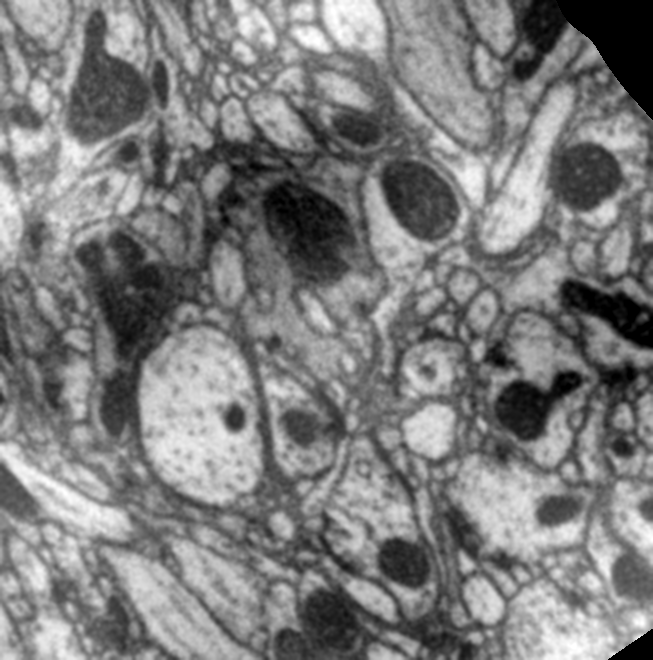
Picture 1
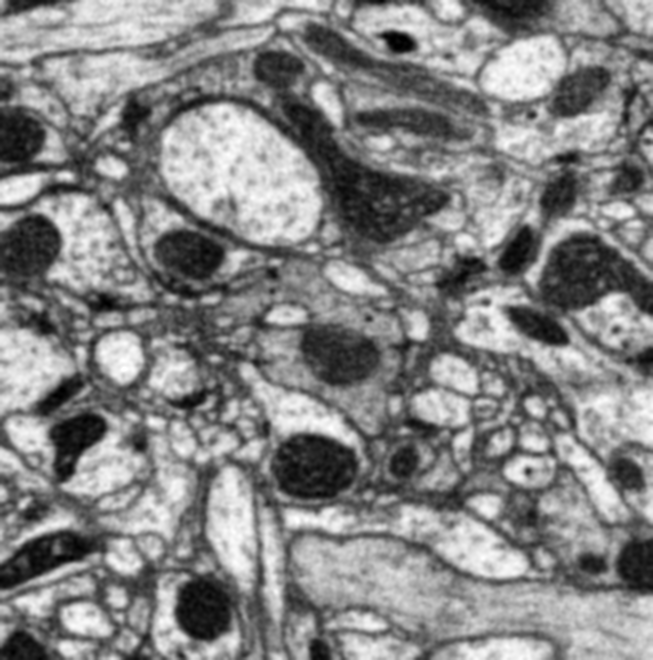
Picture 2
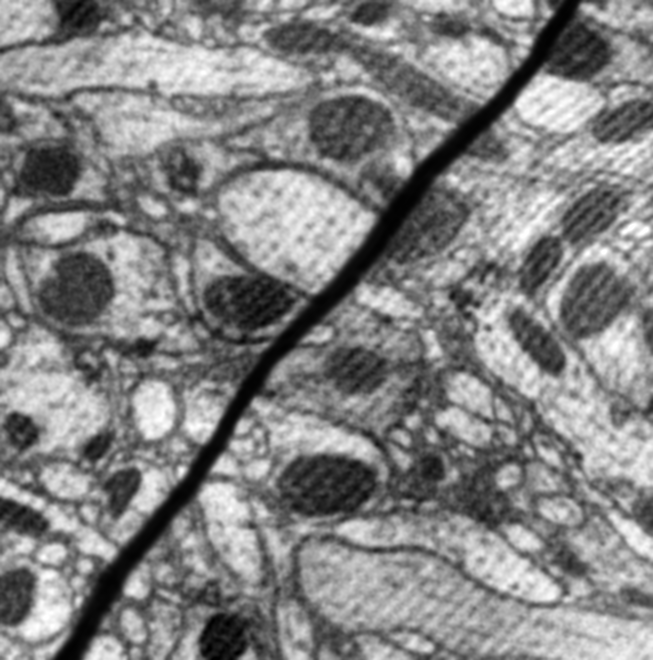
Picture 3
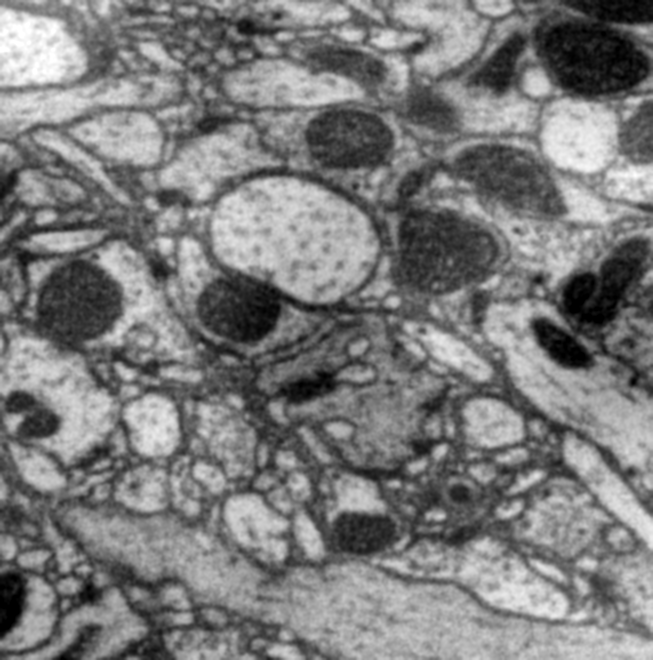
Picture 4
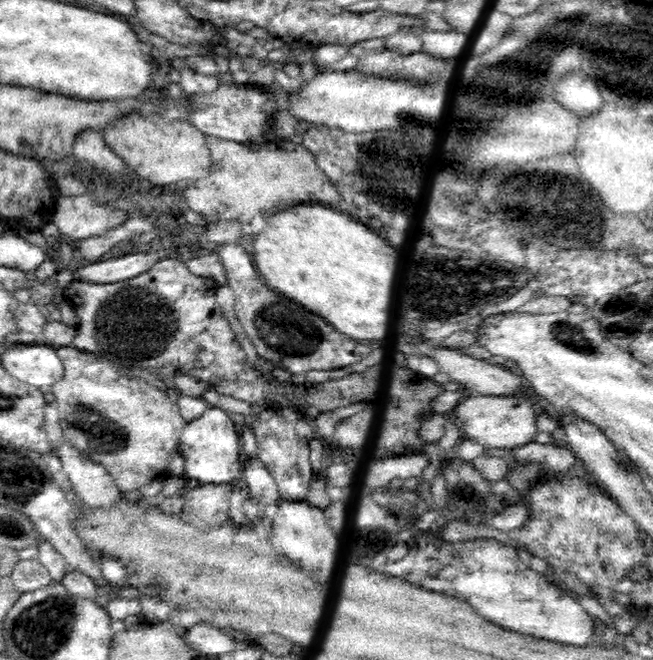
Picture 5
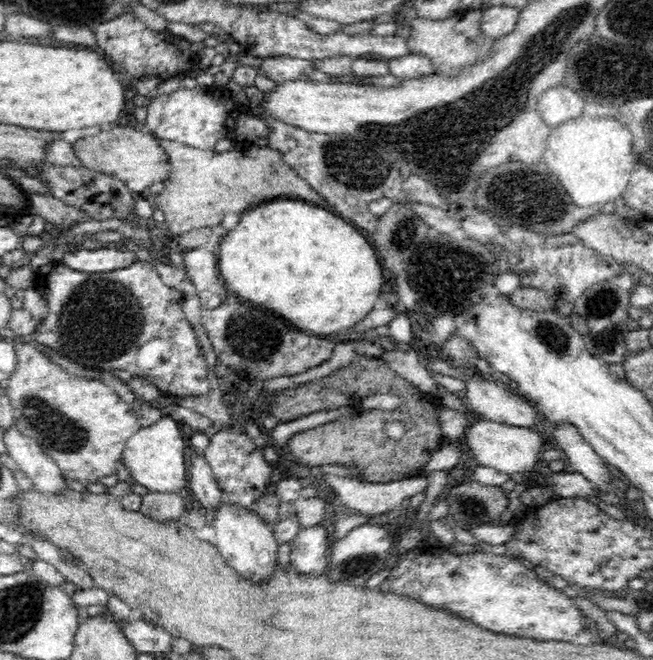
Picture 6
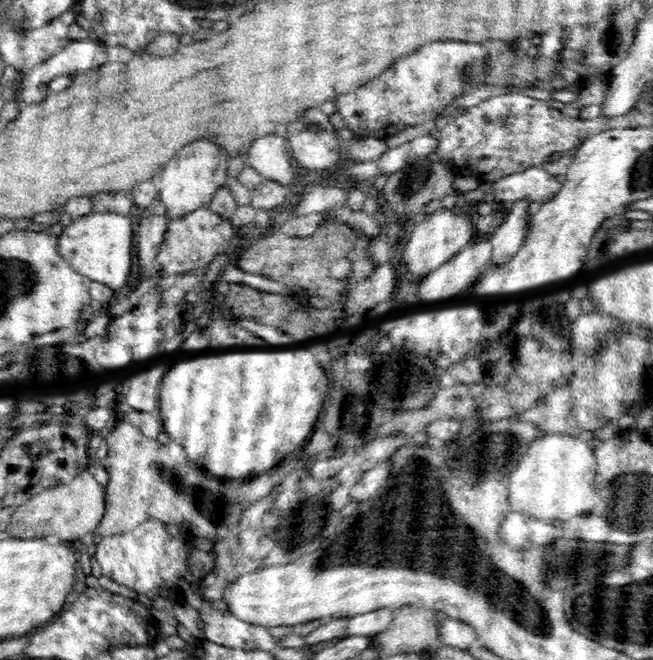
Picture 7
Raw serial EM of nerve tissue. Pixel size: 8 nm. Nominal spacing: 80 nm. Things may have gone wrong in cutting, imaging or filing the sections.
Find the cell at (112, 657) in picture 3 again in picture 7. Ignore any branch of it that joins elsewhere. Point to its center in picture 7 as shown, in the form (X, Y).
(46, 0)

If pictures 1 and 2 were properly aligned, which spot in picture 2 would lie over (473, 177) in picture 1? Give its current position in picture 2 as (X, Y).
(290, 525)

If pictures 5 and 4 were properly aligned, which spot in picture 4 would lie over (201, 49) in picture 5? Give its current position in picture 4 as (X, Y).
(146, 32)

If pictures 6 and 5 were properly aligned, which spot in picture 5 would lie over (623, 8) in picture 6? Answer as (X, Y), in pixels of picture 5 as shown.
(647, 4)

